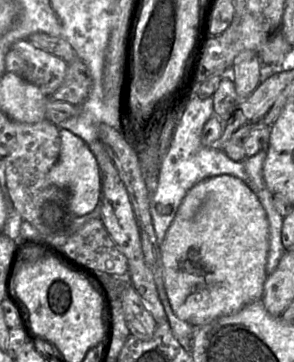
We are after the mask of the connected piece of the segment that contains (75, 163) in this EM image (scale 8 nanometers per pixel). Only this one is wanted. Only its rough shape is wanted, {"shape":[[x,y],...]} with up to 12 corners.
{"shape":[[60,130],[50,180],[69,194],[74,217],[101,197],[101,173],[88,144]]}

